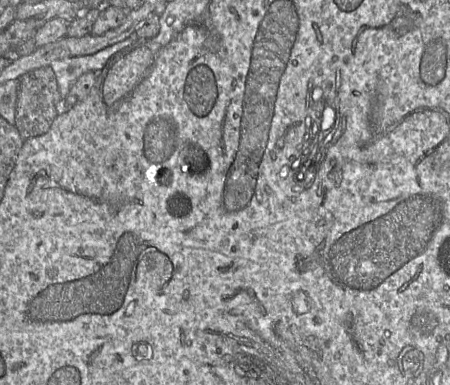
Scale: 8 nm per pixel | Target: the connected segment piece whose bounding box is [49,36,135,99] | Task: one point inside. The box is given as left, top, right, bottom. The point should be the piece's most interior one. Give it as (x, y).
(67, 70)

